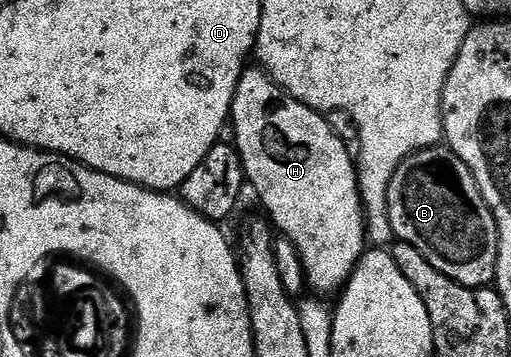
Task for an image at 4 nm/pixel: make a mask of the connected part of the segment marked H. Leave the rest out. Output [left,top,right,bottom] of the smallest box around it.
[230,70,366,297]

